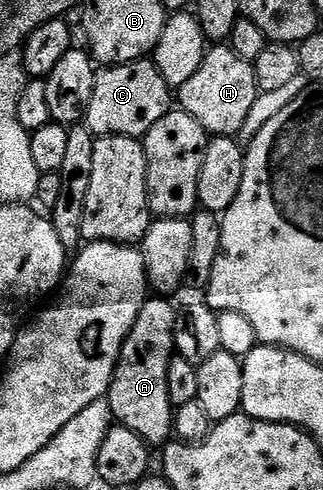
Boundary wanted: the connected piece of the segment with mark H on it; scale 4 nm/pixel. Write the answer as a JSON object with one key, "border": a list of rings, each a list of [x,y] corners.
{"border":[[[217,44],[212,47],[213,51],[206,56],[201,62],[201,67],[193,70],[191,80],[187,80],[187,84],[179,87],[181,94],[180,109],[185,110],[191,116],[195,116],[195,120],[199,120],[199,124],[210,135],[213,136],[237,136],[240,135],[243,128],[243,120],[247,120],[247,116],[251,113],[251,104],[255,104],[259,93],[257,88],[257,77],[253,71],[252,62],[243,60],[228,44]]]}

